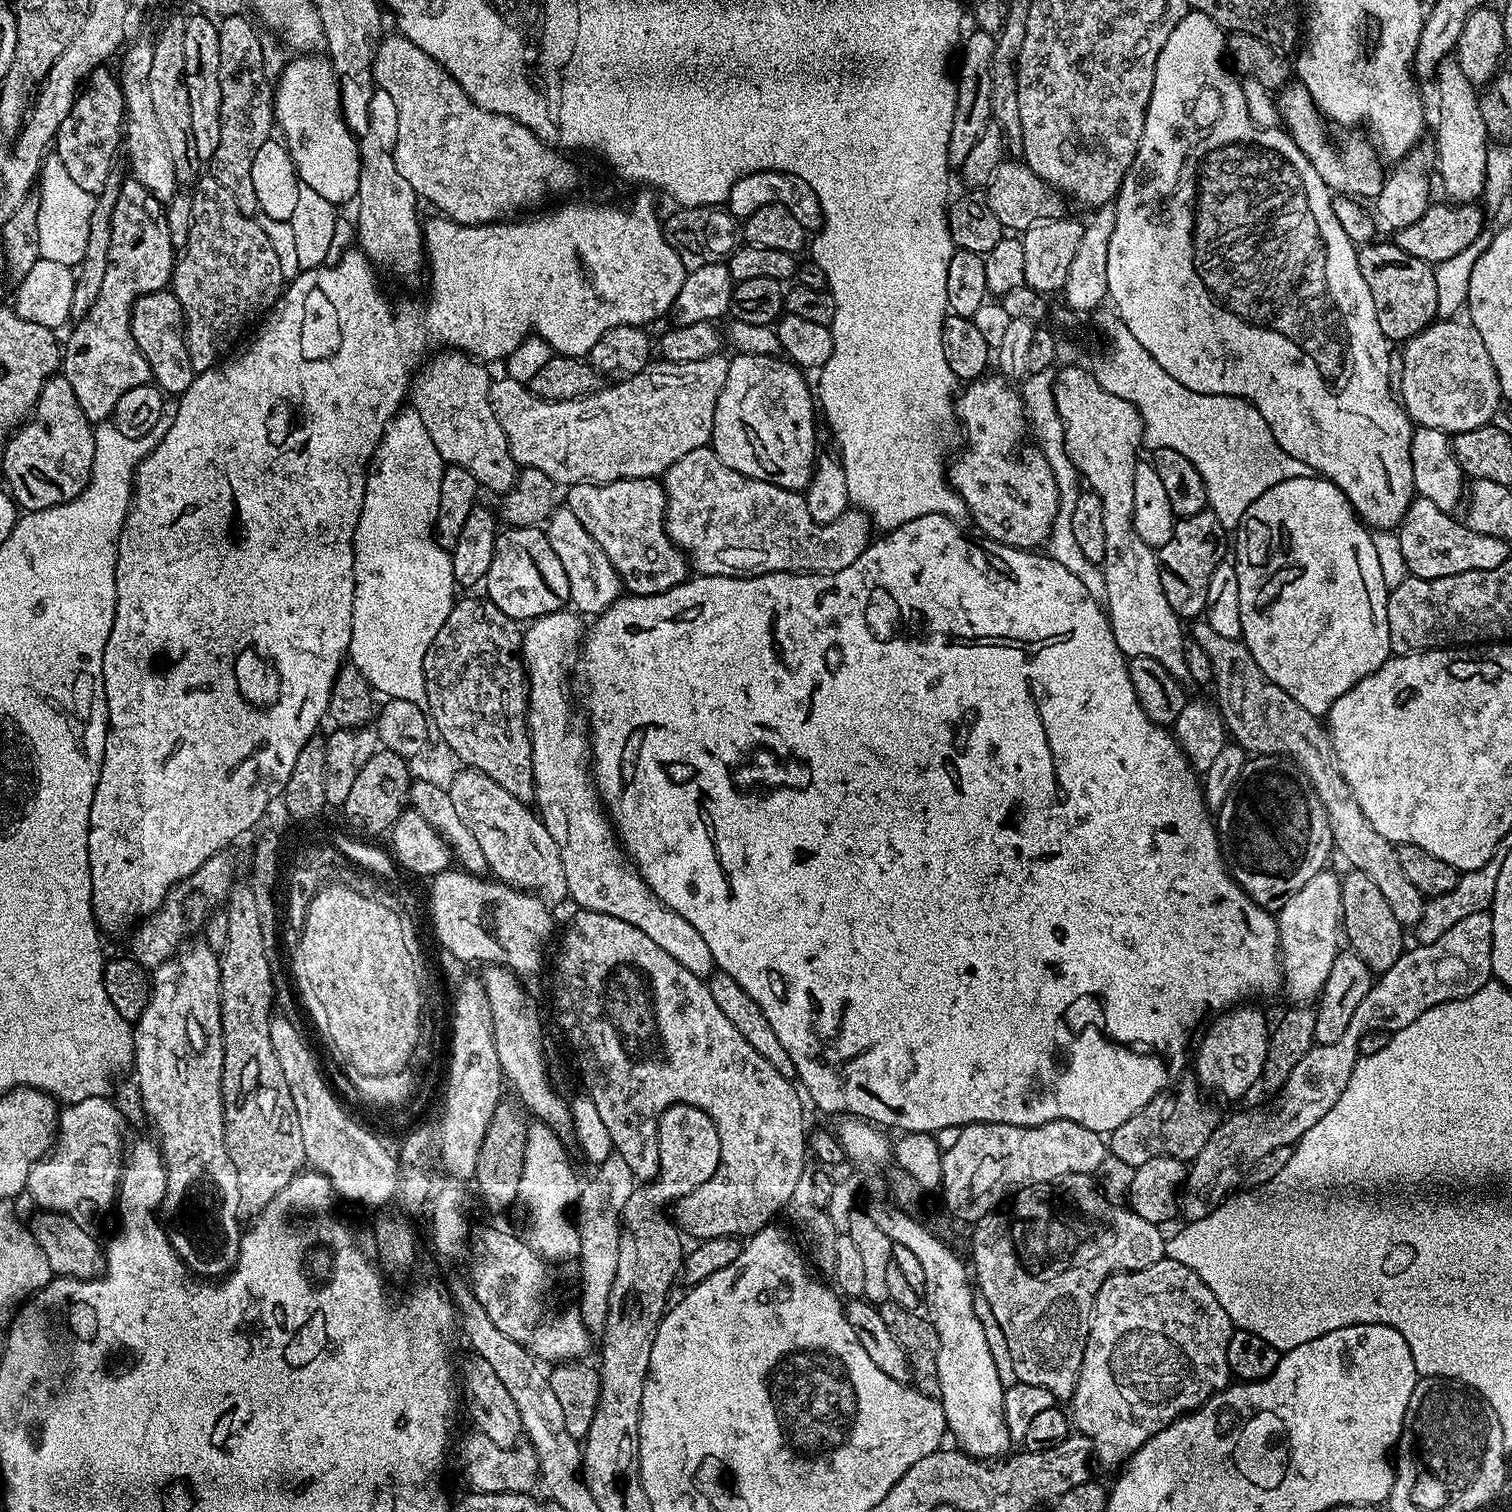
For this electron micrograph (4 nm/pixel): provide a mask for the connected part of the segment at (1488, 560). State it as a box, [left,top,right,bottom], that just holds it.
[1398,498,1510,578]

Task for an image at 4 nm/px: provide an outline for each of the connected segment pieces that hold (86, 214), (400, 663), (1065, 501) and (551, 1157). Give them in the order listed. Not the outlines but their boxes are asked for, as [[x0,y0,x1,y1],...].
[[38,154,96,269],[347,406,458,706],[1022,371,1106,601],[518,1123,582,1262]]

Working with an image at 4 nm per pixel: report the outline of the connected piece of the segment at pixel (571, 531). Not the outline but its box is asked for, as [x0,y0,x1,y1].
[546,507,622,614]

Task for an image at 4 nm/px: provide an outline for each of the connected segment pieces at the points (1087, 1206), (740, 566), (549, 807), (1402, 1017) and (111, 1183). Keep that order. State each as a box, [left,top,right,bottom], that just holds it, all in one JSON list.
[[972,1174,1165,1401],[662,446,874,576],[522,610,716,978],[1178,911,1493,1219],[26,1096,126,1226]]

